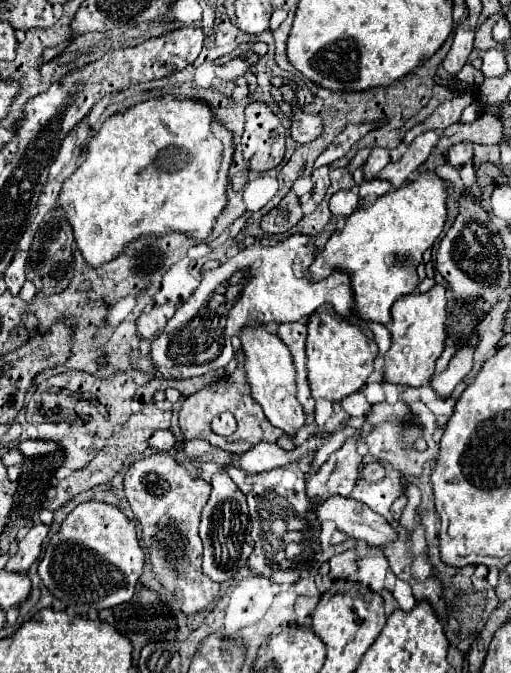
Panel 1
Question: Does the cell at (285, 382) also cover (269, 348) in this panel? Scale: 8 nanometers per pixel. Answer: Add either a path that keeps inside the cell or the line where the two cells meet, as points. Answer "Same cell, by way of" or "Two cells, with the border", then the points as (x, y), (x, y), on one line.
Same cell, by way of (283, 380)

